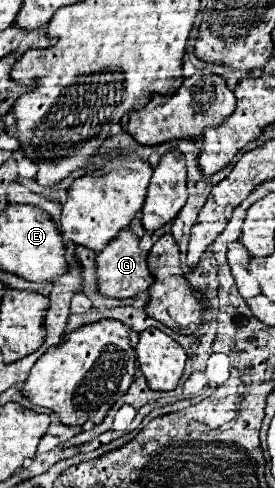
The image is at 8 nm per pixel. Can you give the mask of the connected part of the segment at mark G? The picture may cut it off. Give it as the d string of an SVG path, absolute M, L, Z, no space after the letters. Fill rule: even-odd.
M123 228L119 232L117 240L113 240L107 248L103 248L97 258L97 280L99 280L99 292L111 298L133 298L141 292L145 292L153 284L153 276L147 268L147 254L139 246L139 238L133 230Z

